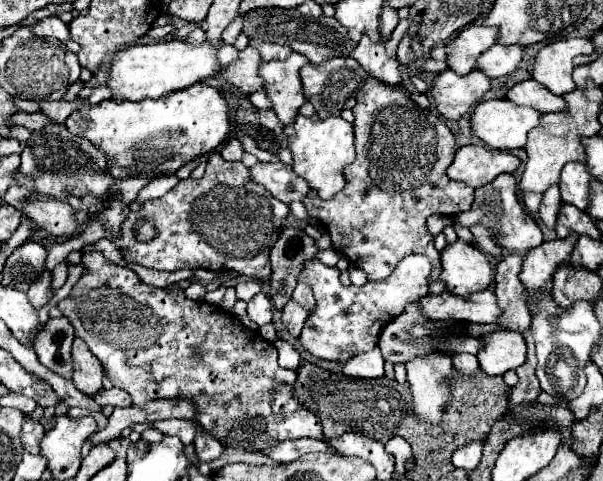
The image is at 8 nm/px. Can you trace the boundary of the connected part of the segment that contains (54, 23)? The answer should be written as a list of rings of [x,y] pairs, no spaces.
[[[47,16],[47,18],[39,20],[39,22],[35,22],[31,26],[31,30],[35,32],[35,36],[53,36],[53,38],[57,38],[61,42],[71,38],[67,24],[63,20],[59,20],[57,16]]]

